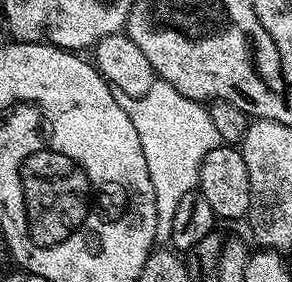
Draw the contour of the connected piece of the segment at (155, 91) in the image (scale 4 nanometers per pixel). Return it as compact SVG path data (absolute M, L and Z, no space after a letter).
M158 79L141 97L131 97L123 91L115 91L115 95L122 111L130 115L130 123L134 123L134 131L138 131L142 155L146 155L150 183L154 183L154 203L158 207L156 245L164 247L172 240L174 211L178 211L178 203L199 186L202 163L206 155L221 144L221 139L207 108L179 93L170 83Z

